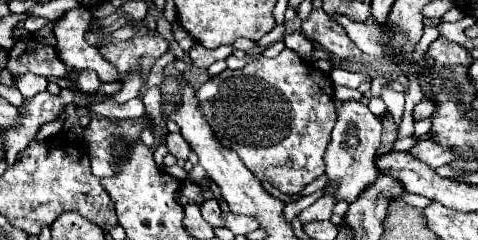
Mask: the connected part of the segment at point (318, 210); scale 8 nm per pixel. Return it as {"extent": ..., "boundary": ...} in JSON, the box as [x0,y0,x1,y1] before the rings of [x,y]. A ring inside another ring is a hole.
{"extent":[298,198,336,224],"boundary":[[[318,198],[318,202],[314,202],[310,208],[306,208],[302,214],[298,214],[298,220],[302,224],[308,224],[312,220],[328,220],[330,214],[332,214],[332,208],[334,208],[336,200],[324,200],[324,198]]]}

